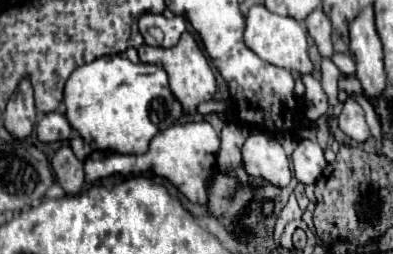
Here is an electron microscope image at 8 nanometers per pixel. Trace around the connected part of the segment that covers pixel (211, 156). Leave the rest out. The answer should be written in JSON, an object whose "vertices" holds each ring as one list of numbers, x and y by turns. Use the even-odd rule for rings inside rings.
{"vertices":[[191,122,185,126,171,126,159,132,145,154,117,154,95,150,85,160,85,180,95,182,113,174,143,174,153,172,155,176,167,178,173,186,177,186,189,202,207,204,207,188,209,180,217,172,217,152,219,152,219,136,209,122]]}

